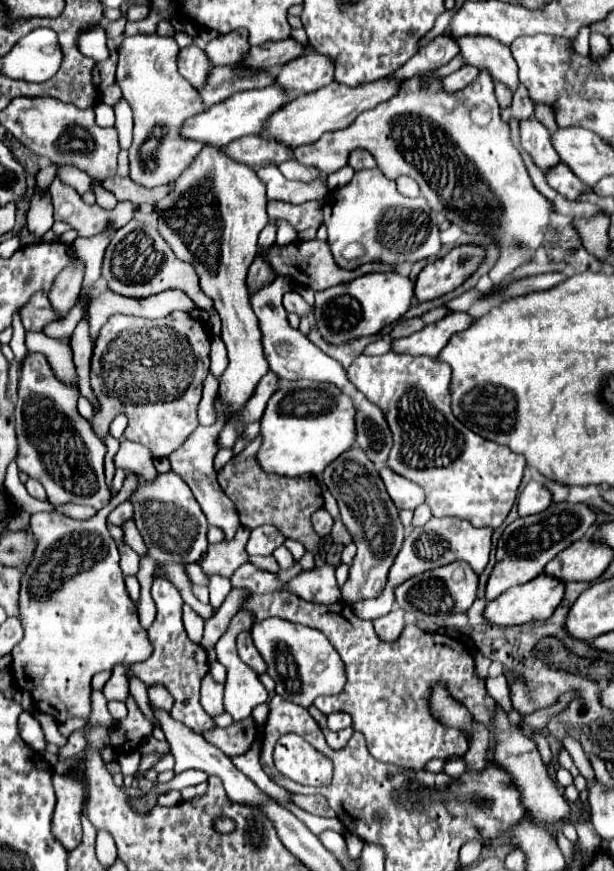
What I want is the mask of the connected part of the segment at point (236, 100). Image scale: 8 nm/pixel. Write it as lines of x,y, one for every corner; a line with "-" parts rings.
273,84
269,88
261,90
249,90
249,92
239,92
237,96
223,100
221,104
215,104
207,108
205,112
189,118
185,122
183,134
185,138
191,140
201,140
203,144
215,144
215,146
225,146
241,136
247,134
259,134
265,128
265,122
269,120
271,114
275,114
283,104
287,102
287,92
283,92
281,86

